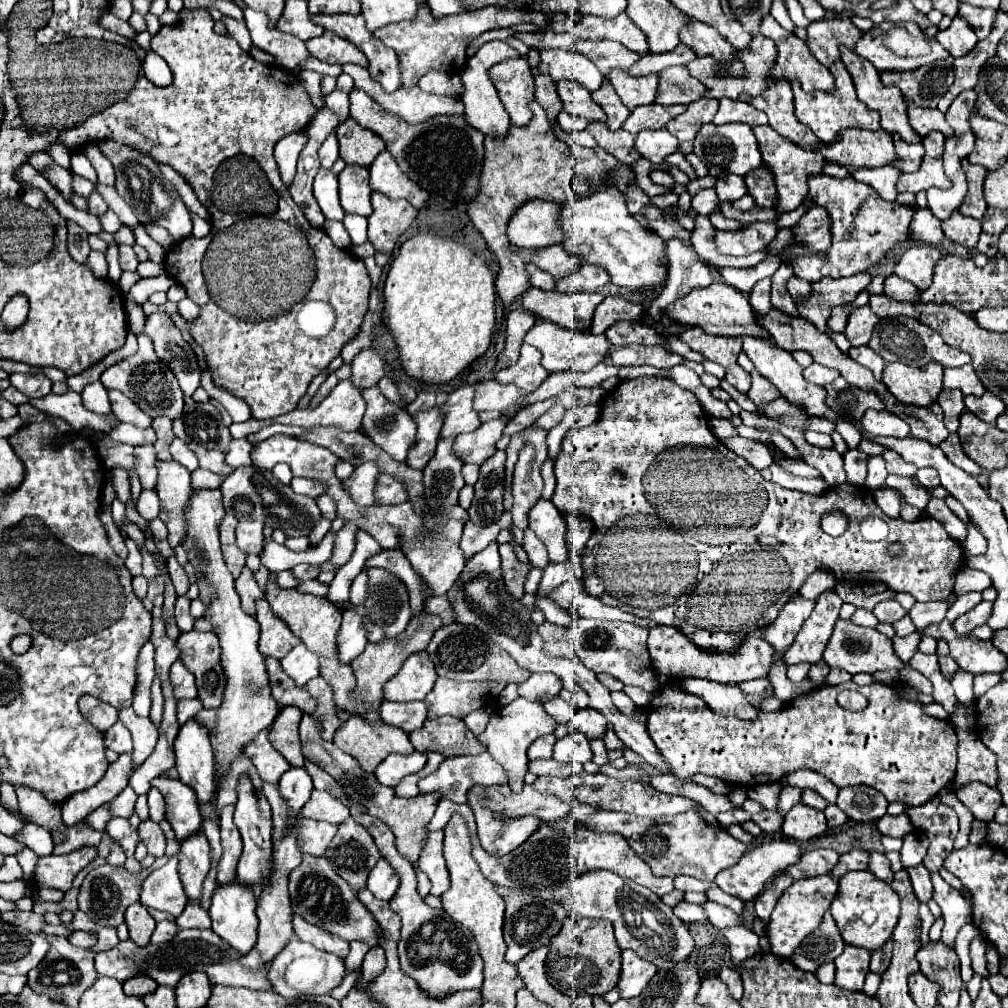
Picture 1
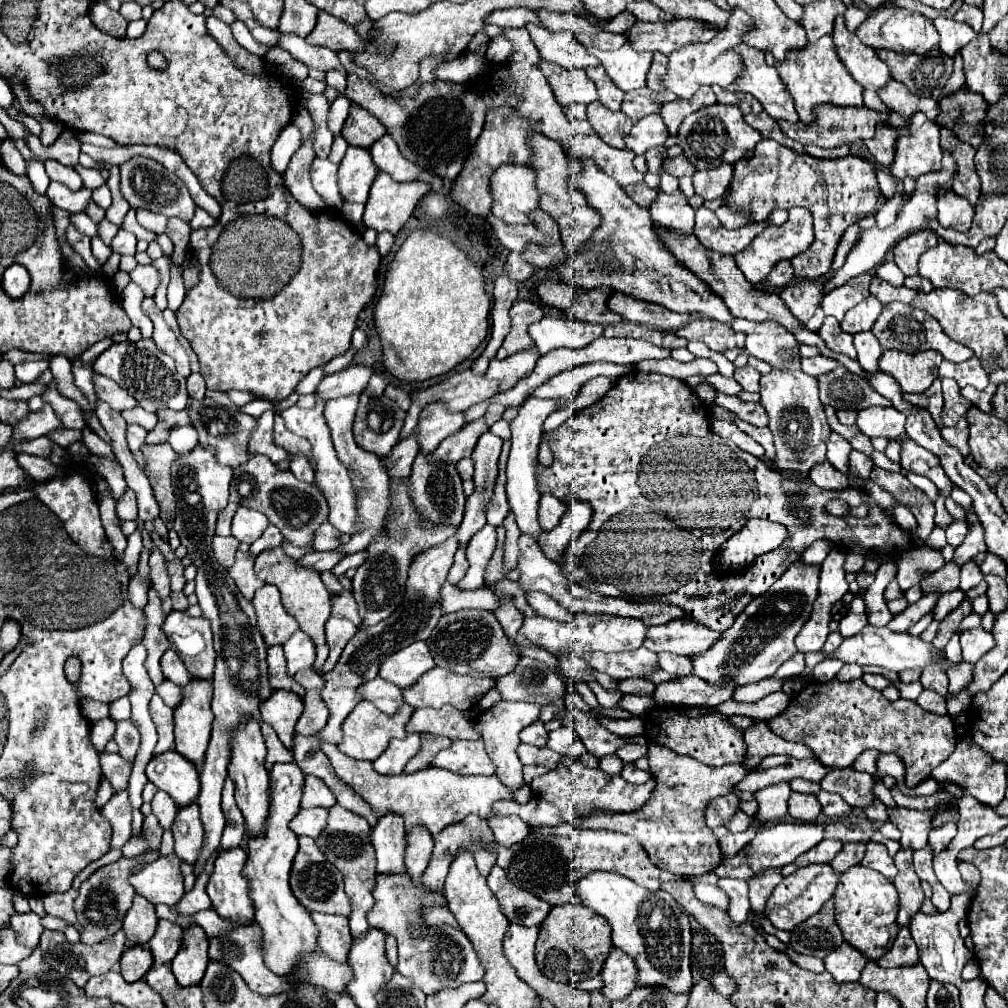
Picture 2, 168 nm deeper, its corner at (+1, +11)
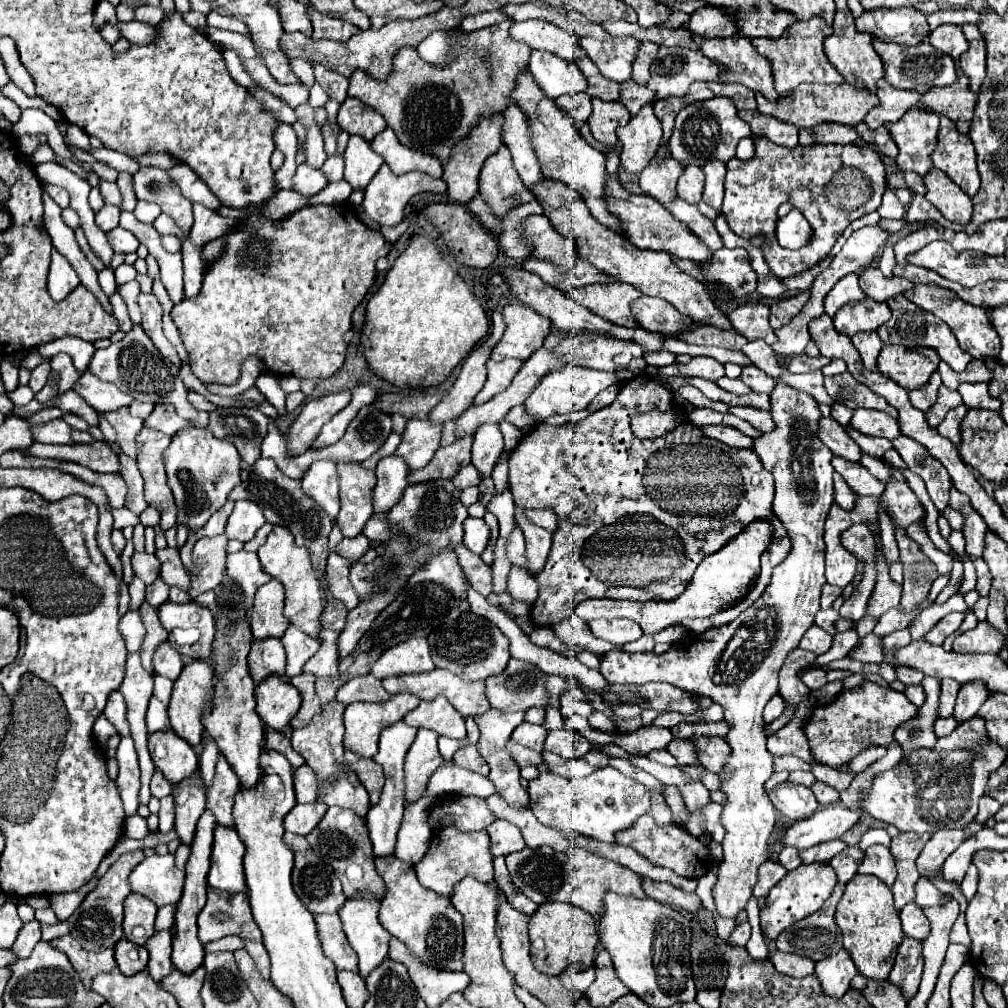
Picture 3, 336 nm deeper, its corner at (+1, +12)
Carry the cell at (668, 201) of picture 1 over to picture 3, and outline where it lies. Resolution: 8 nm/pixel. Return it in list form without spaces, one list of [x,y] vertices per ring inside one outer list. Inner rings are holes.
[[[645,105],[641,113],[633,115],[625,127],[617,129],[617,137],[623,143],[621,163],[629,173],[639,173],[659,149],[663,137],[661,121],[655,117],[653,107]]]

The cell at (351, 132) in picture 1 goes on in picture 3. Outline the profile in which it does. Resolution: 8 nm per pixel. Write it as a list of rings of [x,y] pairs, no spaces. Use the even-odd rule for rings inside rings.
[[[347,97],[341,103],[337,123],[349,135],[361,135],[367,141],[371,141],[377,133],[381,133],[387,127],[385,119],[375,109],[353,97]]]

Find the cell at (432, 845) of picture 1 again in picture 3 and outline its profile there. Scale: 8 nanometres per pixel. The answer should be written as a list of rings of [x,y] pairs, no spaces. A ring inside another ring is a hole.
[[[445,827],[435,833],[425,857],[415,865],[417,877],[421,885],[433,889],[443,897],[453,895],[453,885],[461,881],[461,877],[475,877],[477,881],[491,881],[493,879],[493,855],[489,851],[489,835],[487,831],[475,833],[459,833],[453,827]]]

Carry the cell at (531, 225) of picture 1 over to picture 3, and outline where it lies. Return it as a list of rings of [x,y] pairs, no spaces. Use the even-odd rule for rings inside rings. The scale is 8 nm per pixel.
[[[501,145],[493,157],[485,159],[479,175],[479,195],[497,217],[503,217],[511,207],[535,199],[535,195],[525,189],[523,181],[519,179],[511,153],[505,145]]]

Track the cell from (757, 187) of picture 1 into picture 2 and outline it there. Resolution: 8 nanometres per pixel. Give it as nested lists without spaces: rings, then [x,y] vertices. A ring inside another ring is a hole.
[[[761,140],[755,146],[753,158],[735,162],[735,176],[725,196],[727,206],[751,212],[751,220],[757,222],[765,220],[775,208],[805,206],[813,212],[815,242],[805,252],[791,258],[797,280],[815,280],[829,274],[843,232],[859,222],[857,212],[869,216],[871,206],[883,202],[885,198],[879,192],[875,168],[867,160],[861,160],[857,156],[821,160],[809,154],[797,154],[773,140]]]

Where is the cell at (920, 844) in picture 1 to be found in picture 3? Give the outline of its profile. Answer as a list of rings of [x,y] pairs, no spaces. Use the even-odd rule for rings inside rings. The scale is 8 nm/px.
[[[995,741],[981,745],[979,751],[935,751],[921,747],[911,751],[907,761],[875,775],[871,789],[861,797],[859,805],[877,821],[895,825],[899,831],[915,831],[923,835],[939,829],[963,829],[977,815],[979,799],[987,791],[989,773],[997,771],[1005,761],[1005,749]]]

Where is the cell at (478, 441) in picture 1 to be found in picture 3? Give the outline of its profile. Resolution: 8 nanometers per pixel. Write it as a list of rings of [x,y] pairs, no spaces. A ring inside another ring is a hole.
[[[463,437],[449,447],[439,447],[435,457],[423,469],[409,473],[409,485],[417,485],[419,481],[433,481],[439,477],[453,479],[457,469],[471,463],[471,441],[473,437]]]

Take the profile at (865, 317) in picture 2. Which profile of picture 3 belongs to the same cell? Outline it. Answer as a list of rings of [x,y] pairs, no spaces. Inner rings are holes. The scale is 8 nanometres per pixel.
[[[865,297],[861,301],[849,301],[849,305],[843,305],[835,317],[835,329],[847,337],[853,337],[859,331],[875,331],[885,321],[889,321],[889,305],[873,301],[871,297]]]

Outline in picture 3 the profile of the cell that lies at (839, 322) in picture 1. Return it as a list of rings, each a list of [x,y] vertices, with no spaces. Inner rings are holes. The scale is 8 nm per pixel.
[[[853,273],[853,275],[845,275],[841,281],[837,281],[837,285],[827,293],[823,307],[825,307],[825,313],[827,313],[829,317],[833,317],[839,307],[843,307],[843,305],[849,303],[849,301],[863,299],[863,297],[865,297],[865,293],[861,291],[859,279],[857,279],[857,275]]]

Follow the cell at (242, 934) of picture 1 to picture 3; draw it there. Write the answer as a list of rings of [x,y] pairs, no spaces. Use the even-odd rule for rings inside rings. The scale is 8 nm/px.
[[[219,825],[213,837],[211,849],[211,869],[207,873],[207,883],[215,889],[241,893],[247,891],[243,875],[243,853],[245,845],[235,829],[225,829]]]

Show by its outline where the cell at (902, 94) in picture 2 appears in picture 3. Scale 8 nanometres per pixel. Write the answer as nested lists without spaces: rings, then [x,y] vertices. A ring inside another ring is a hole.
[[[877,81],[877,97],[879,97],[879,115],[867,115],[865,123],[871,129],[877,129],[885,123],[895,123],[907,113],[911,107],[919,105],[921,95],[915,91],[901,91],[891,87],[887,81]]]

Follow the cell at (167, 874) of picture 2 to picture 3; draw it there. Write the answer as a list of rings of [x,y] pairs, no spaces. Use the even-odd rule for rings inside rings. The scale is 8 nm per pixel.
[[[151,855],[145,857],[129,875],[131,891],[149,897],[157,907],[175,905],[183,893],[185,871],[175,867],[175,857]]]

